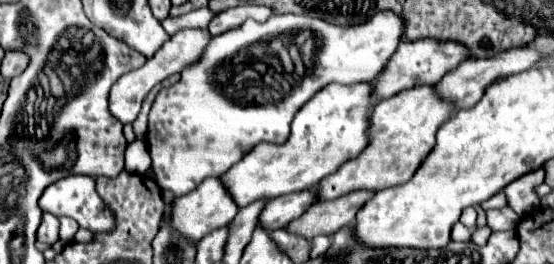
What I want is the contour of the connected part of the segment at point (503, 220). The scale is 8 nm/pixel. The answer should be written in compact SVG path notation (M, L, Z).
M501 208L501 210L487 210L487 224L495 230L513 230L519 224L519 216L509 208Z

